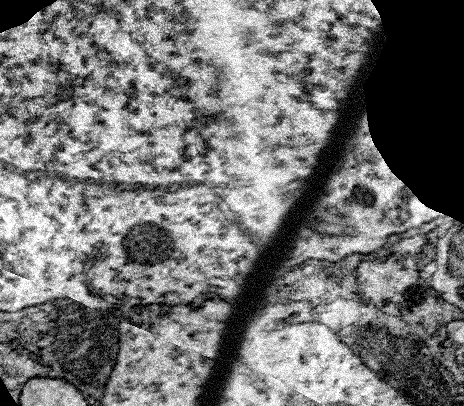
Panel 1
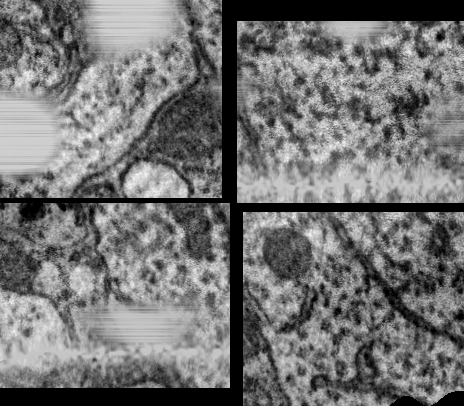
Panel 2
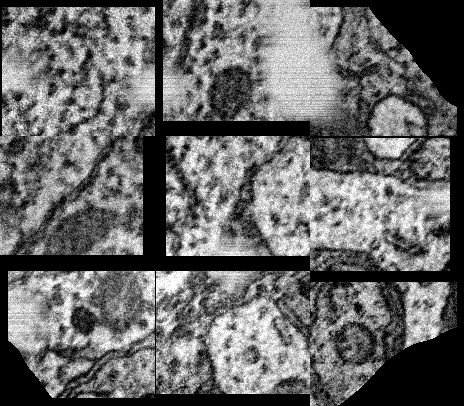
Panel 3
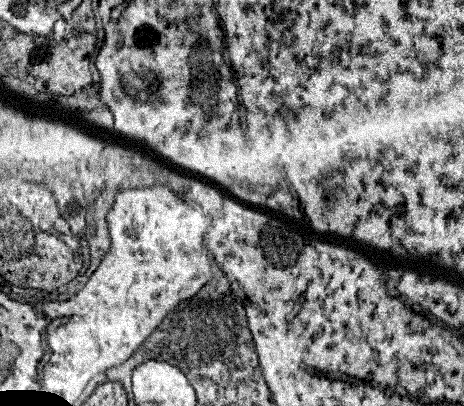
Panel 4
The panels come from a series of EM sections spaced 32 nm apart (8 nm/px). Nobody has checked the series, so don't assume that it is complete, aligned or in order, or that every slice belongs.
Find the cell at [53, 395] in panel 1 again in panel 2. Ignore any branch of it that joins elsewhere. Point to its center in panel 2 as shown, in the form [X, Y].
[156, 184]

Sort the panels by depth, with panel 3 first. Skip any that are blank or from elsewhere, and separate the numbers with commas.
3, 4, 1, 2

